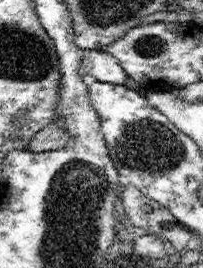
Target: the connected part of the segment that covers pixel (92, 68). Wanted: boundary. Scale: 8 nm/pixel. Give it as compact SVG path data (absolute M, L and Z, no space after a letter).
M82 49L81 64L86 69L89 80L111 82L124 85L128 76L120 67L118 59L109 51Z

